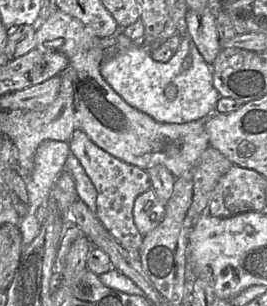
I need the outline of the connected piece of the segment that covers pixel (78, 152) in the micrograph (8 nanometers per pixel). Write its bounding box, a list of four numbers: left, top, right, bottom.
[69,130,152,258]

